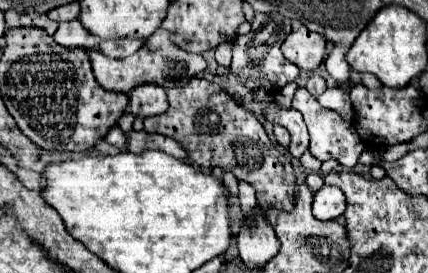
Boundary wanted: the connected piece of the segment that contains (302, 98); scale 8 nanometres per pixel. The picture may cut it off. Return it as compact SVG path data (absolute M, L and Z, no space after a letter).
M299 88L293 96L293 108L299 110L305 118L305 124L309 128L309 134L311 134L311 146L309 146L309 152L317 158L317 160L337 160L339 164L343 164L345 168L353 168L357 162L359 162L359 156L363 152L363 142L359 138L359 134L355 132L353 124L351 122L345 122L337 112L333 110L327 110L323 108L305 88Z

